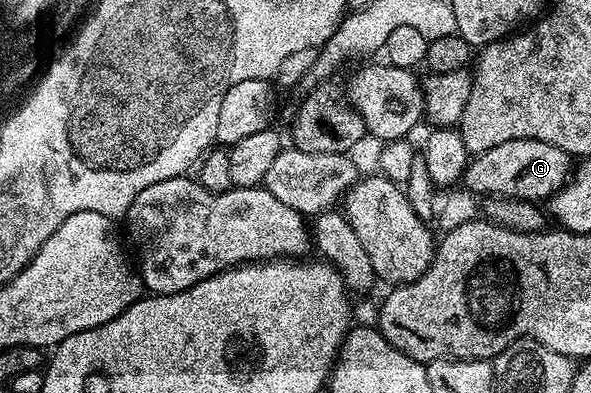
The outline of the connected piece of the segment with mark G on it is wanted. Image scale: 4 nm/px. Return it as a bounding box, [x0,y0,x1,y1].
[461,138,572,203]

